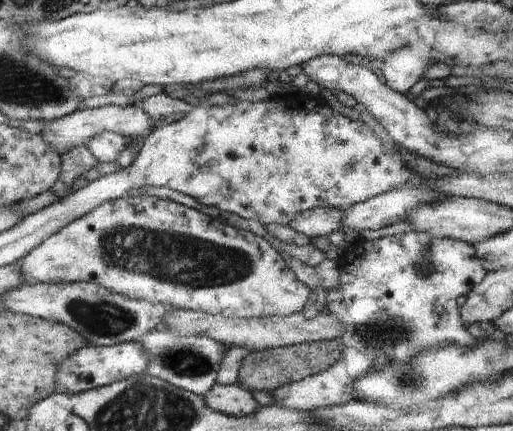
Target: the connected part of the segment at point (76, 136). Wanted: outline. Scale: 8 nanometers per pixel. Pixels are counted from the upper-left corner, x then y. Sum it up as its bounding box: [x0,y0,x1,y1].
[43,105,154,157]

